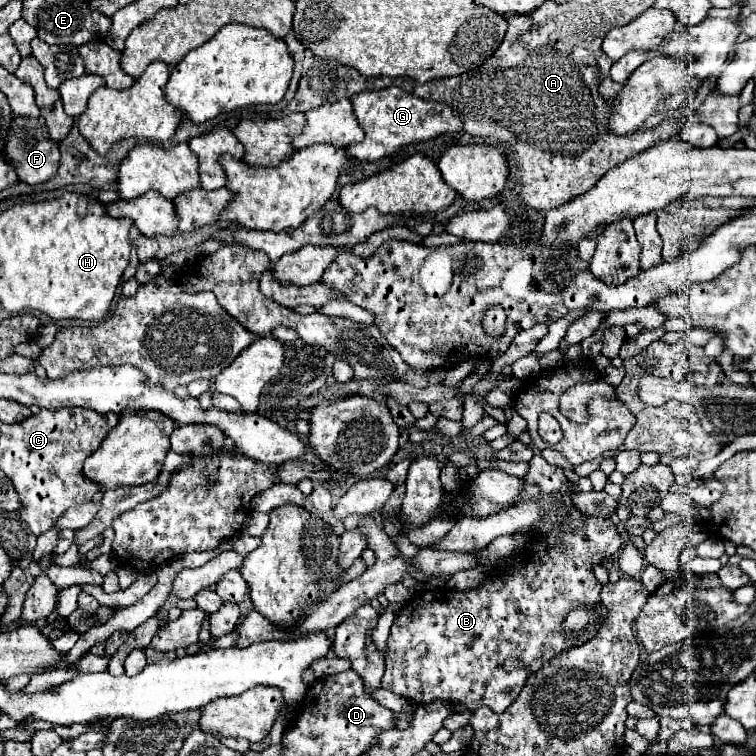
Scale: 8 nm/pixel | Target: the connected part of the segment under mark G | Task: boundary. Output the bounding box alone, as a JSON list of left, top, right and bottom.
[346,85,464,161]

